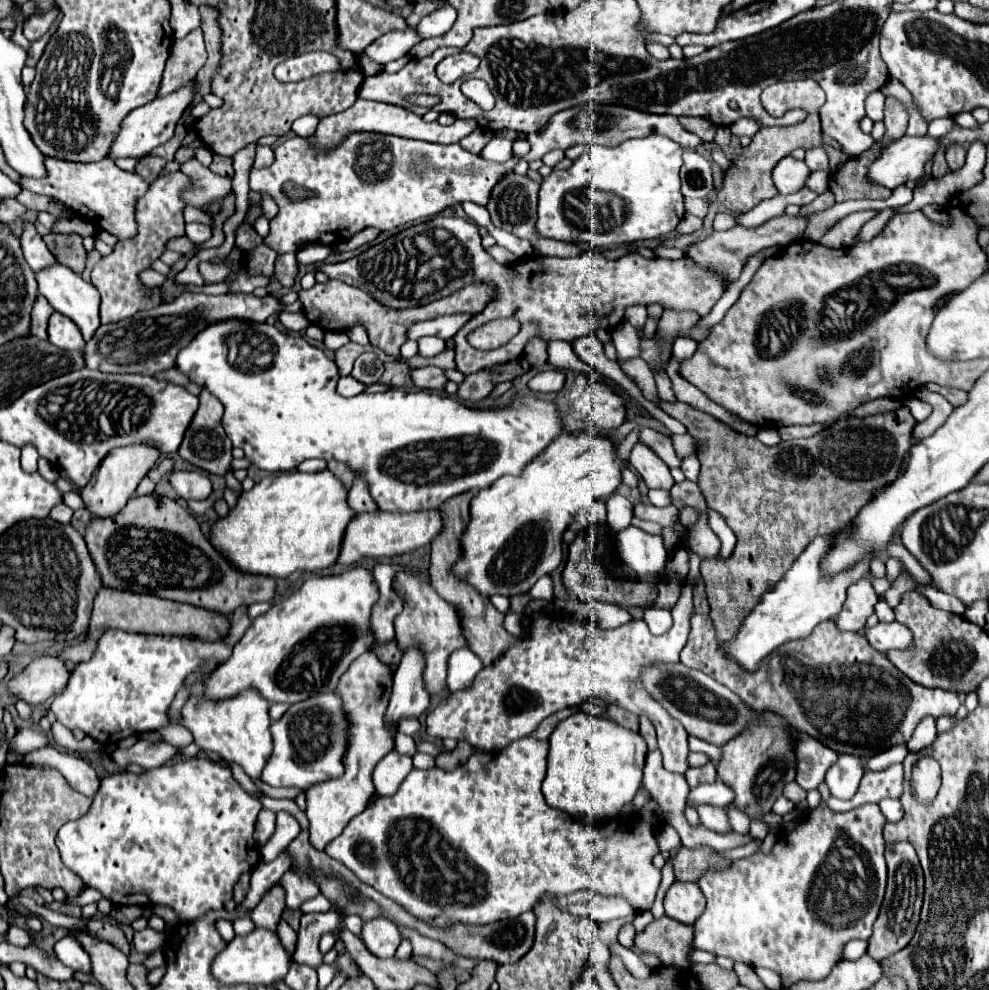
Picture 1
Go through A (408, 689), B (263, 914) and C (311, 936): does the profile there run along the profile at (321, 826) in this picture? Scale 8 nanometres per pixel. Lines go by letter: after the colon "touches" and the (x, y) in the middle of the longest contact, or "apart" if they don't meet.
A: touches (389, 700)
B: apart
C: apart

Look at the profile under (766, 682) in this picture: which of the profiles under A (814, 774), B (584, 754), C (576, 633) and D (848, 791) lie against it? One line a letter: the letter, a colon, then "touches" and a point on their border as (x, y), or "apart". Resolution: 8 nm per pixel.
A: touches (818, 740)
B: apart
C: touches (687, 636)
D: touches (851, 754)

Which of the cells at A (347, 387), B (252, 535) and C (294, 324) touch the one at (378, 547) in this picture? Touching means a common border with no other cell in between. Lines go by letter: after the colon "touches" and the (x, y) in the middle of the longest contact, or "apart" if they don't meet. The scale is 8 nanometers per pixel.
A: apart
B: touches (343, 536)
C: apart

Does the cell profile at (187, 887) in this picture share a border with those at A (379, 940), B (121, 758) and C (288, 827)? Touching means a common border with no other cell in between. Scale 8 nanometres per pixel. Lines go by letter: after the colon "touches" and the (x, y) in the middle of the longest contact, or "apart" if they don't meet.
A: apart
B: touches (159, 766)
C: touches (259, 855)

